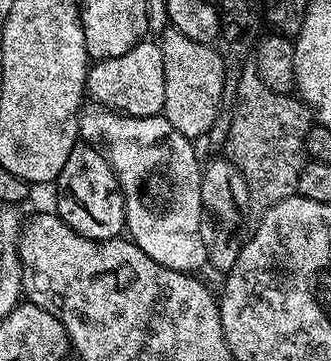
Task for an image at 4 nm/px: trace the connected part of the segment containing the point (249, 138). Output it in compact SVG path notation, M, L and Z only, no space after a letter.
M246 73L241 78L232 129L224 151L244 177L255 212L265 212L267 207L274 207L297 192L300 169L308 161L305 138L311 126L312 112L301 98L268 89L257 73Z

